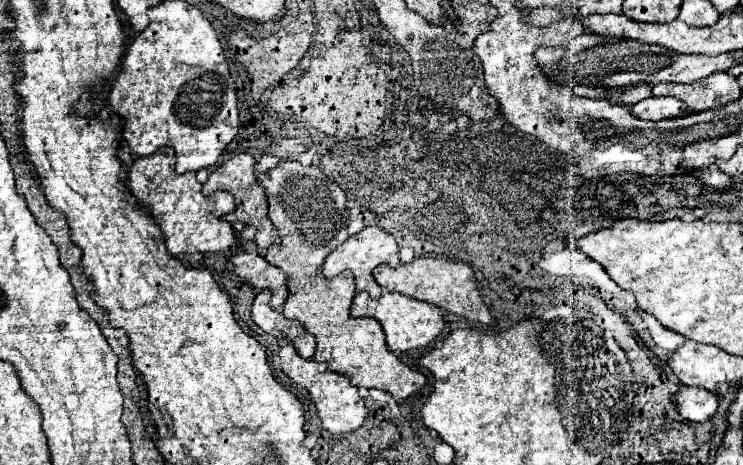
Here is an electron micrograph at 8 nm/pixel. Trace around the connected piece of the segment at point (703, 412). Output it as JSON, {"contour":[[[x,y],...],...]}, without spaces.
{"contour":[[[681,387],[675,395],[671,395],[679,415],[691,423],[705,423],[717,411],[717,397],[707,393],[707,389],[699,387]]]}

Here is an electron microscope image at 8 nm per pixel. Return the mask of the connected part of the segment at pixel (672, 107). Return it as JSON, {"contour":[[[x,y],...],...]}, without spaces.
{"contour":[[[649,97],[633,105],[631,113],[639,119],[661,121],[661,119],[671,119],[671,117],[683,117],[687,113],[687,107],[683,105],[683,101],[675,97]]]}

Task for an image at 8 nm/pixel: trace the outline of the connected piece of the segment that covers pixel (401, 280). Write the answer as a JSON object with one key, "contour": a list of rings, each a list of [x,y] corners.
{"contour":[[[421,257],[421,259],[413,259],[411,263],[399,265],[395,269],[389,267],[389,265],[379,265],[379,267],[373,269],[373,277],[385,293],[389,293],[389,291],[401,293],[401,295],[443,307],[445,311],[461,315],[469,321],[477,321],[481,325],[495,325],[495,319],[491,317],[489,309],[485,307],[485,303],[481,301],[481,295],[477,291],[475,273],[467,263]]]}

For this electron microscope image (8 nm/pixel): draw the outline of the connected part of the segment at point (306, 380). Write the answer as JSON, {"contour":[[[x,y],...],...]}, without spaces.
{"contour":[[[291,343],[281,347],[279,359],[281,359],[281,369],[285,371],[285,375],[309,391],[313,403],[317,405],[319,419],[321,419],[321,425],[325,431],[329,431],[333,435],[341,435],[341,433],[357,431],[365,423],[369,413],[367,413],[367,407],[363,403],[363,397],[359,395],[359,389],[355,385],[351,385],[351,381],[345,375],[333,373],[327,367],[327,363],[317,363],[313,359],[299,357]]]}

